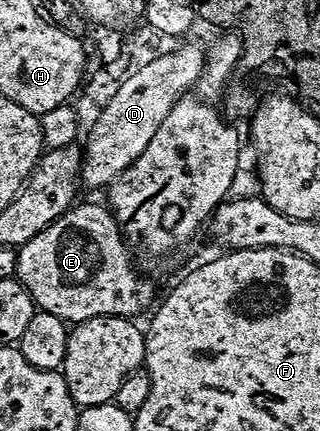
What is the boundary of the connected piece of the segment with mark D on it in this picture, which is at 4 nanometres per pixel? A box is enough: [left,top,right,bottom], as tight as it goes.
[83,46,207,190]

